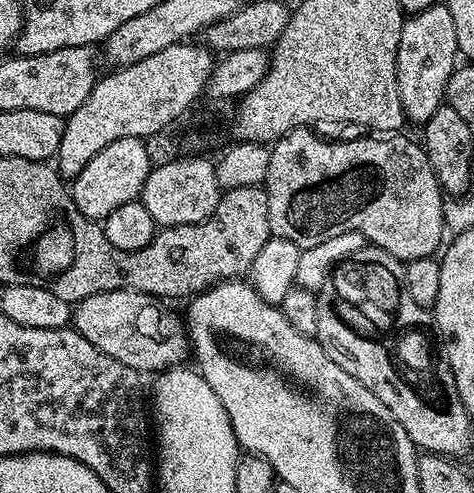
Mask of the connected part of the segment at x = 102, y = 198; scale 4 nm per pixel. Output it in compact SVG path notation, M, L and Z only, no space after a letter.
M137 135L121 137L105 145L105 149L101 149L101 153L97 153L97 157L93 157L93 161L89 161L89 165L75 175L69 190L77 209L86 219L107 219L113 209L136 202L142 196L143 186L153 166L151 155L143 143L146 142Z

